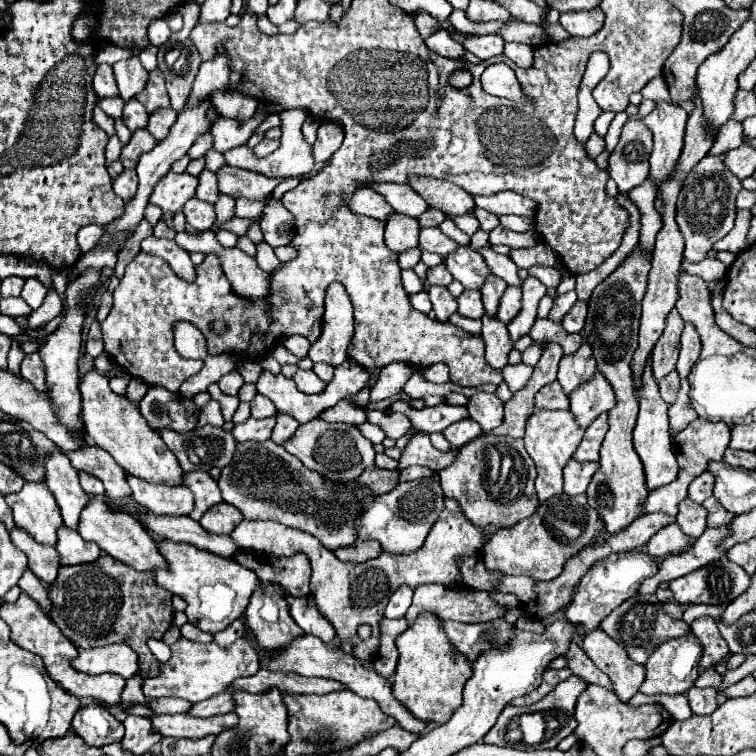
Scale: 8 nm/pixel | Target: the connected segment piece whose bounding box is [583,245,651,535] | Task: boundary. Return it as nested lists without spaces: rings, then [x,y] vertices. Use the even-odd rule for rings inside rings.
[[[637,245],[635,251],[627,255],[627,259],[603,283],[599,283],[599,287],[595,287],[589,299],[589,315],[583,329],[585,341],[593,347],[597,369],[609,381],[617,397],[617,405],[609,411],[609,431],[601,445],[601,461],[599,461],[601,467],[597,469],[587,487],[587,503],[605,521],[605,529],[609,535],[621,531],[635,517],[639,517],[641,503],[647,495],[641,459],[637,457],[637,451],[633,451],[632,432],[639,403],[635,395],[635,379],[631,363],[633,353],[637,349],[641,301],[647,289],[649,269],[651,269],[651,253],[645,251],[641,245]]]

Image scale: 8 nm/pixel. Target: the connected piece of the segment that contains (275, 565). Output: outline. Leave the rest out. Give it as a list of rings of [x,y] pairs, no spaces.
[[[239,551],[231,559],[247,569],[253,569],[253,573],[259,577],[261,583],[277,583],[285,587],[287,593],[293,597],[309,595],[311,565],[307,555],[303,553],[291,557],[277,557],[255,551]]]

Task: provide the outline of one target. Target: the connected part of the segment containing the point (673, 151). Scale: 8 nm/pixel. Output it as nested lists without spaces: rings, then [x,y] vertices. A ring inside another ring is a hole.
[[[657,101],[655,109],[643,117],[641,121],[651,129],[653,133],[653,153],[651,153],[651,177],[659,185],[663,179],[669,177],[669,173],[675,169],[675,163],[681,155],[683,147],[683,133],[687,125],[687,111],[675,103]]]

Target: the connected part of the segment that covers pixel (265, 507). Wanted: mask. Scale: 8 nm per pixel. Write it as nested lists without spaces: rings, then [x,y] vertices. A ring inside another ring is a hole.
[[[247,441],[237,445],[233,463],[221,471],[219,489],[223,493],[223,501],[235,505],[245,519],[271,519],[283,523],[317,537],[325,547],[335,551],[339,547],[351,545],[357,539],[355,521],[361,515],[363,505],[357,499],[355,489],[365,487],[373,497],[379,497],[397,485],[397,475],[399,471],[369,467],[361,473],[359,479],[341,485],[339,489],[329,489],[325,477],[309,471],[297,457],[285,451],[285,447],[275,445],[273,441]]]

